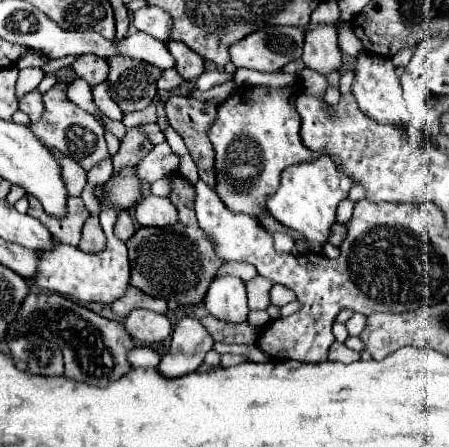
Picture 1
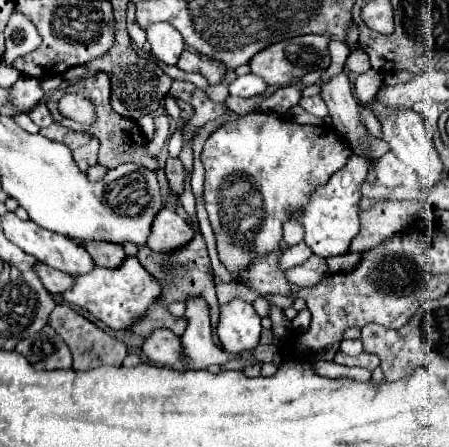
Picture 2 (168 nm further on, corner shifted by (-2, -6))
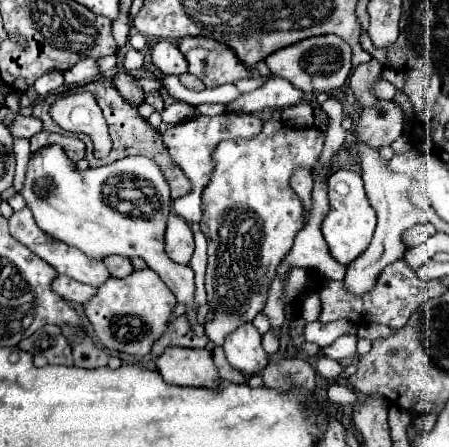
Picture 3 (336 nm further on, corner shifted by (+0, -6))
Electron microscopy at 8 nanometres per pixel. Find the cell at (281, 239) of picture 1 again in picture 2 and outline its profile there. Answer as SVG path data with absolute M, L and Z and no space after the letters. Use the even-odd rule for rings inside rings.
M297 222L283 224L283 246L295 246L303 240L303 228Z

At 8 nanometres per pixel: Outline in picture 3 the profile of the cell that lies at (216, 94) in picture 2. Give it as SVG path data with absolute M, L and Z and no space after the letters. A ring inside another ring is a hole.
M262 76L254 77L253 79L246 78L237 81L235 86L237 86L240 92L250 92L262 86L266 80L267 78Z

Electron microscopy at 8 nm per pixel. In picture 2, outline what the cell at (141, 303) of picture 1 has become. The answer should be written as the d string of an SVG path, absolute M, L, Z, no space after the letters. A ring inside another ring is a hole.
M159 302L153 304L153 308L149 308L149 312L145 312L145 316L141 316L139 322L133 324L133 332L139 336L149 336L155 328L169 328L173 330L177 336L183 334L183 330L187 328L187 322L183 318L173 316L165 306L161 306Z

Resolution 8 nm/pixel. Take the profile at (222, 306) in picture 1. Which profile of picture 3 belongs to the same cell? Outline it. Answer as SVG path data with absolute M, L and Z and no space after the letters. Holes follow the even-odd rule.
M251 322L243 324L231 336L227 336L223 350L229 364L245 376L259 376L269 362L269 356L261 346L261 334Z

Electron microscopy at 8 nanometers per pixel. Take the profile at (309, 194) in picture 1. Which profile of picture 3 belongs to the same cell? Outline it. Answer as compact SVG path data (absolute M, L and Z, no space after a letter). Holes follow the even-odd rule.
M351 170L333 172L329 176L329 202L331 202L331 210L325 216L323 226L321 226L323 238L327 240L331 256L339 264L349 264L367 248L375 232L375 224L377 224L375 210L371 208L365 188L363 188L363 178Z

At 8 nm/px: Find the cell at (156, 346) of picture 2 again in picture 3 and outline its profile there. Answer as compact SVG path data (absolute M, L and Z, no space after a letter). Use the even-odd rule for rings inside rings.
M167 348L165 354L157 358L157 370L167 384L175 386L217 388L221 384L221 376L217 374L211 352L205 348Z

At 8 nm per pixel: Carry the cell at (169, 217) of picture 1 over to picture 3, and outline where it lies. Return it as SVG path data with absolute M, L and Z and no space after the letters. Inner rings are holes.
M177 214L169 216L165 232L165 252L177 264L189 264L193 256L193 232Z

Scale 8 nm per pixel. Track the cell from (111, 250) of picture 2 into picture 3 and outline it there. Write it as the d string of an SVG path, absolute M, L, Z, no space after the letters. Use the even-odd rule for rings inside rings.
M109 256L103 260L105 266L109 268L109 274L113 278L125 278L133 272L133 266L131 266L131 260L129 258L123 258L123 256Z

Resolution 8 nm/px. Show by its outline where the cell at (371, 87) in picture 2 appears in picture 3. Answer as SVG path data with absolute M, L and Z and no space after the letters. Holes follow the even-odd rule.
M377 80L375 84L373 84L373 92L379 96L379 98L385 98L385 100L393 100L393 96L399 92L395 86L391 86L391 84L387 84L385 80Z

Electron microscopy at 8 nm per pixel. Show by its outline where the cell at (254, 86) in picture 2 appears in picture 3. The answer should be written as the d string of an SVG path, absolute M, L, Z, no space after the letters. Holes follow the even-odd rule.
M271 76L261 88L241 94L235 102L229 104L231 112L261 112L265 108L287 108L303 100L303 92L283 78Z

